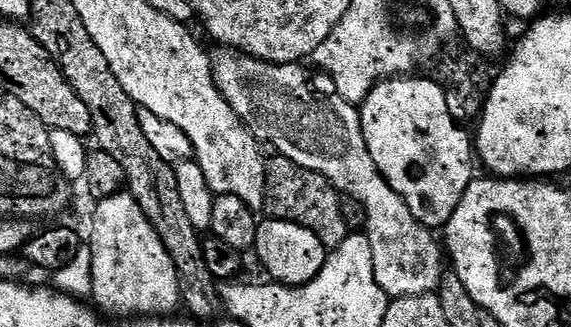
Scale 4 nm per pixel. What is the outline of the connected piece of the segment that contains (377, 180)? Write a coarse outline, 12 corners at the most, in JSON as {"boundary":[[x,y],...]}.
{"boundary":[[213,48],[257,142],[364,208],[374,279],[435,294],[446,257],[386,183],[359,108],[303,64]]}

